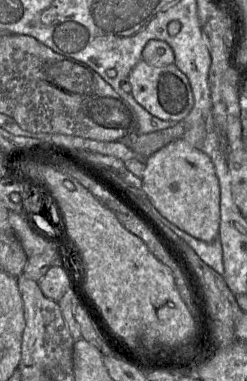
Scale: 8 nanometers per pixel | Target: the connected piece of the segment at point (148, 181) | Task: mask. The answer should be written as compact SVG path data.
M183 138L173 140L148 156L141 176L142 190L167 220L192 237L212 242L220 226L220 191L214 165L202 151Z

